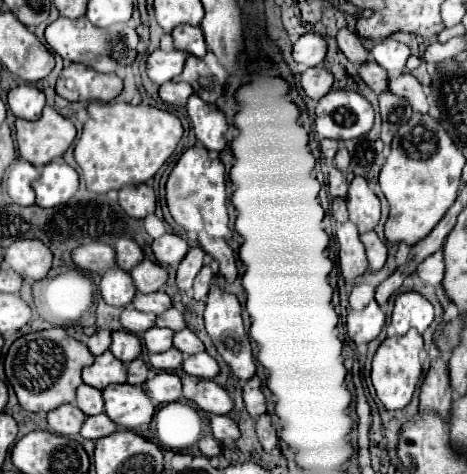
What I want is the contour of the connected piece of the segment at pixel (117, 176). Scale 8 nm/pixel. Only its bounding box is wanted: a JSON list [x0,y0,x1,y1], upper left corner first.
[74,103,182,193]

